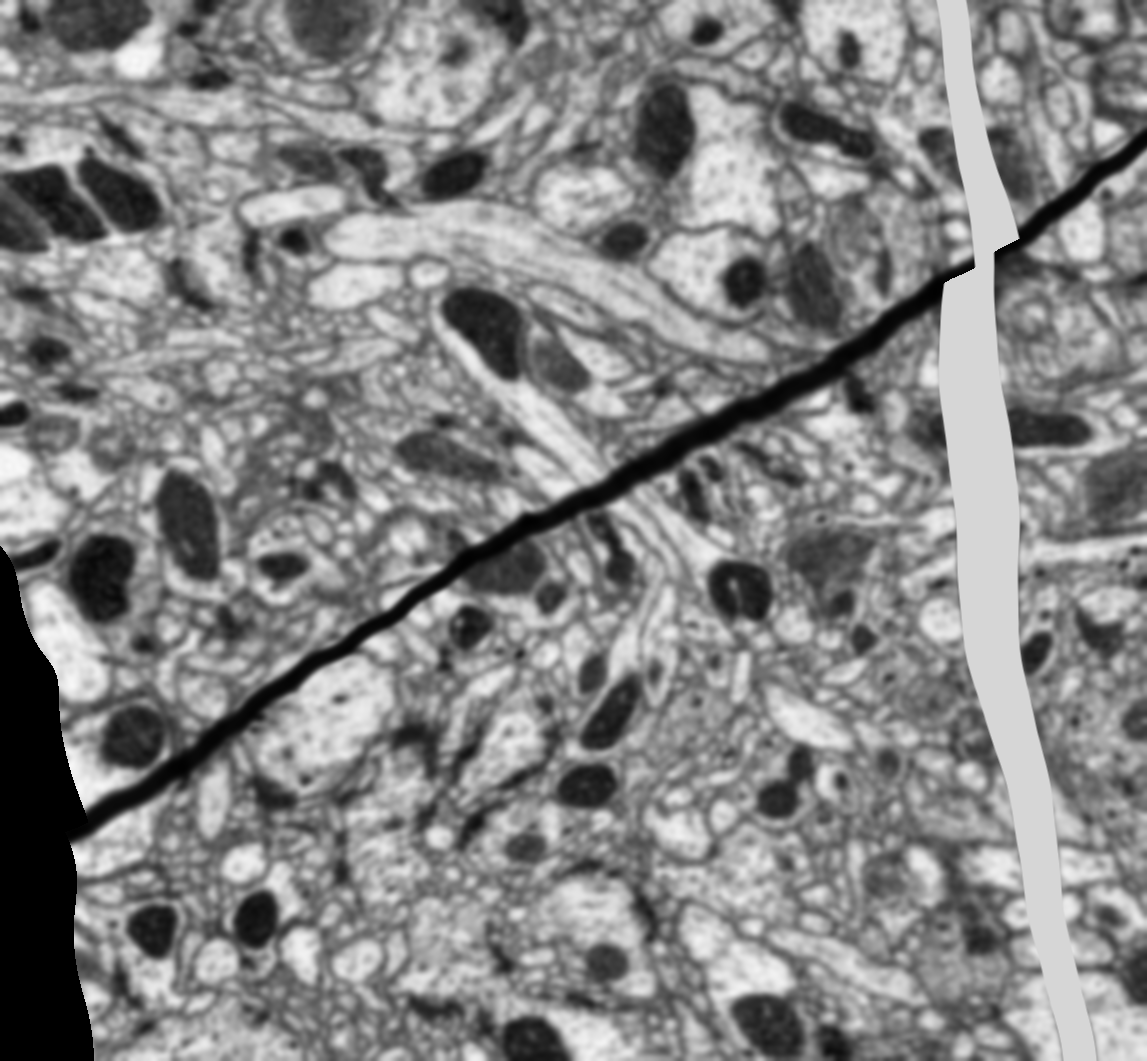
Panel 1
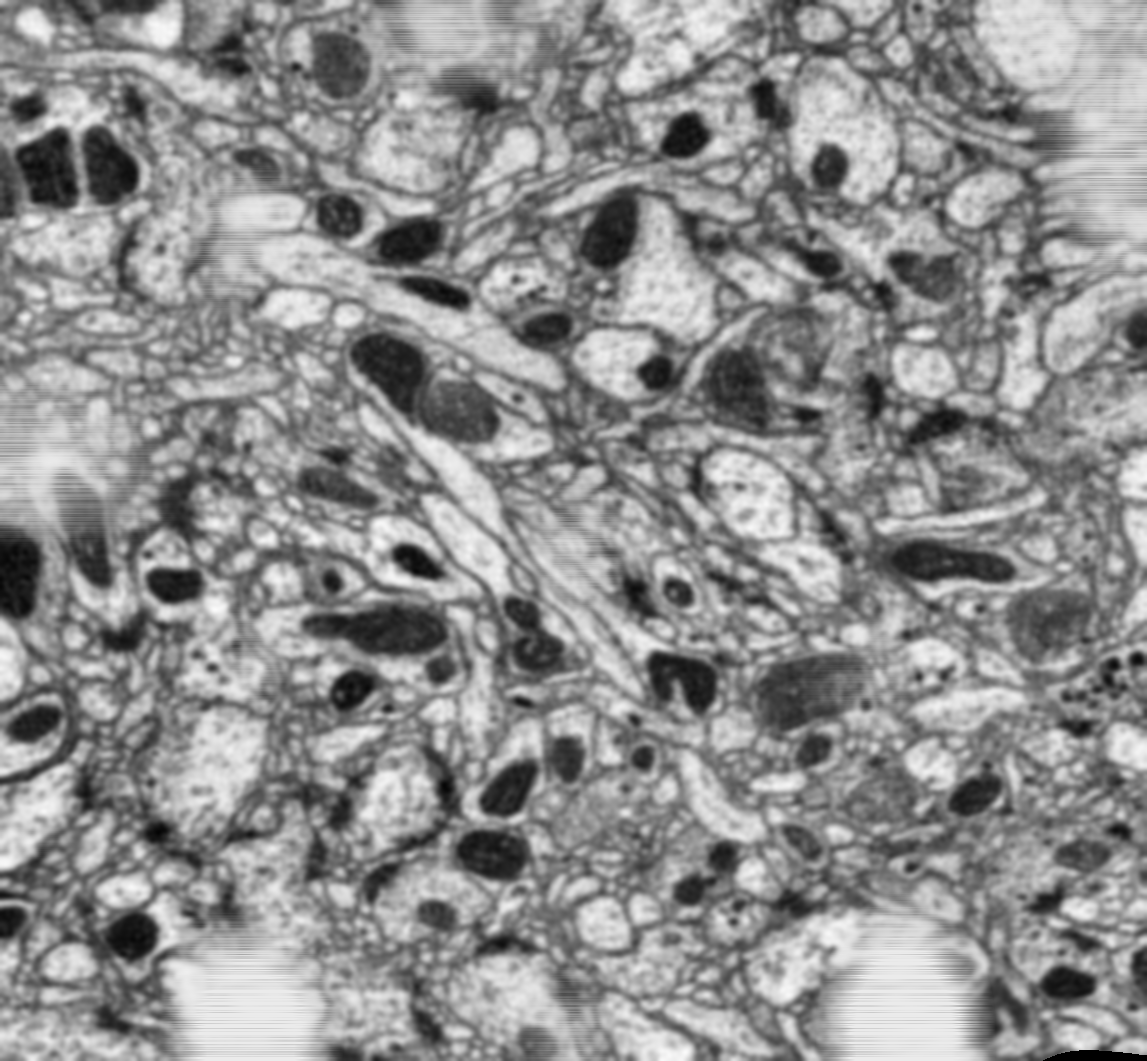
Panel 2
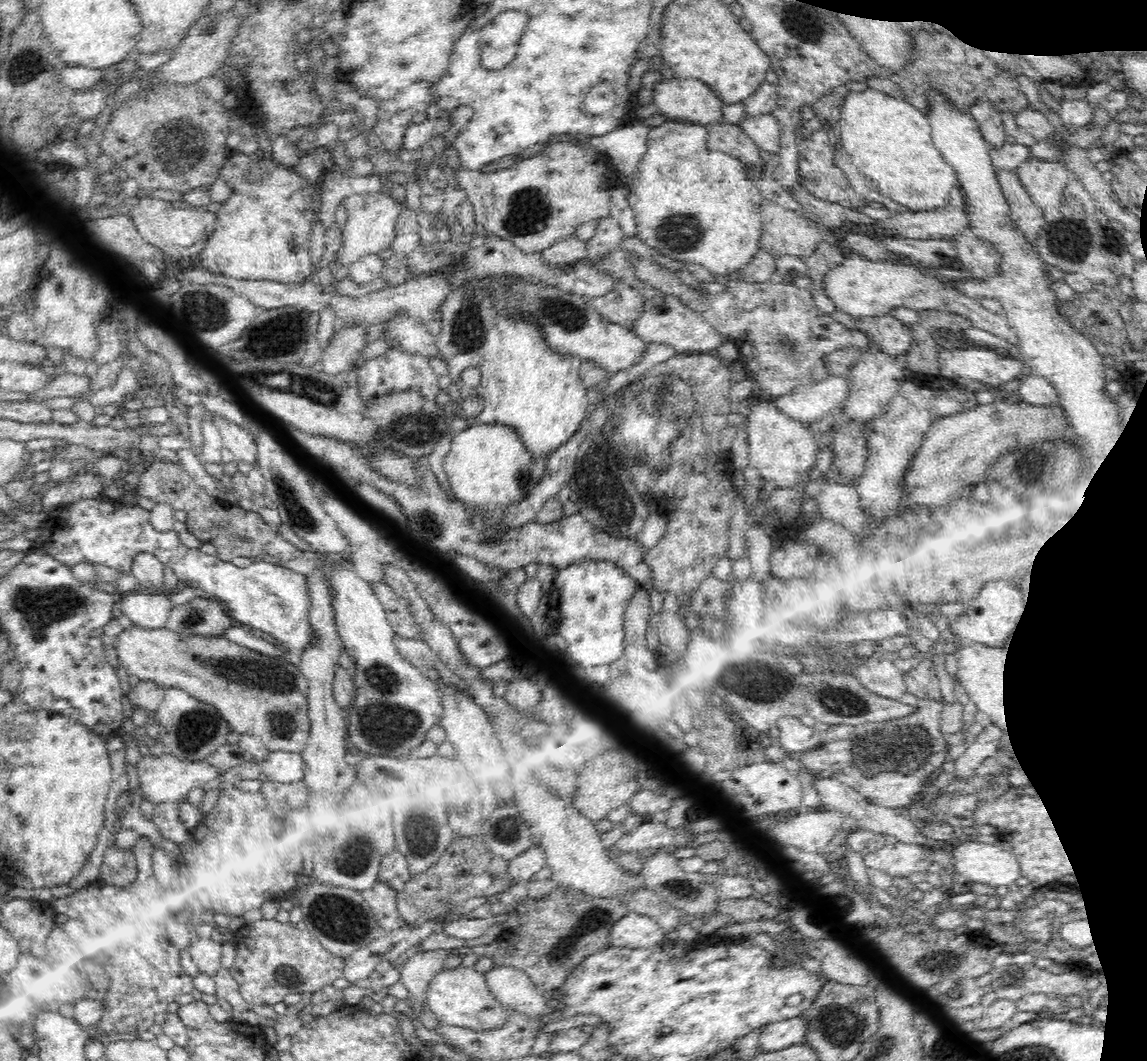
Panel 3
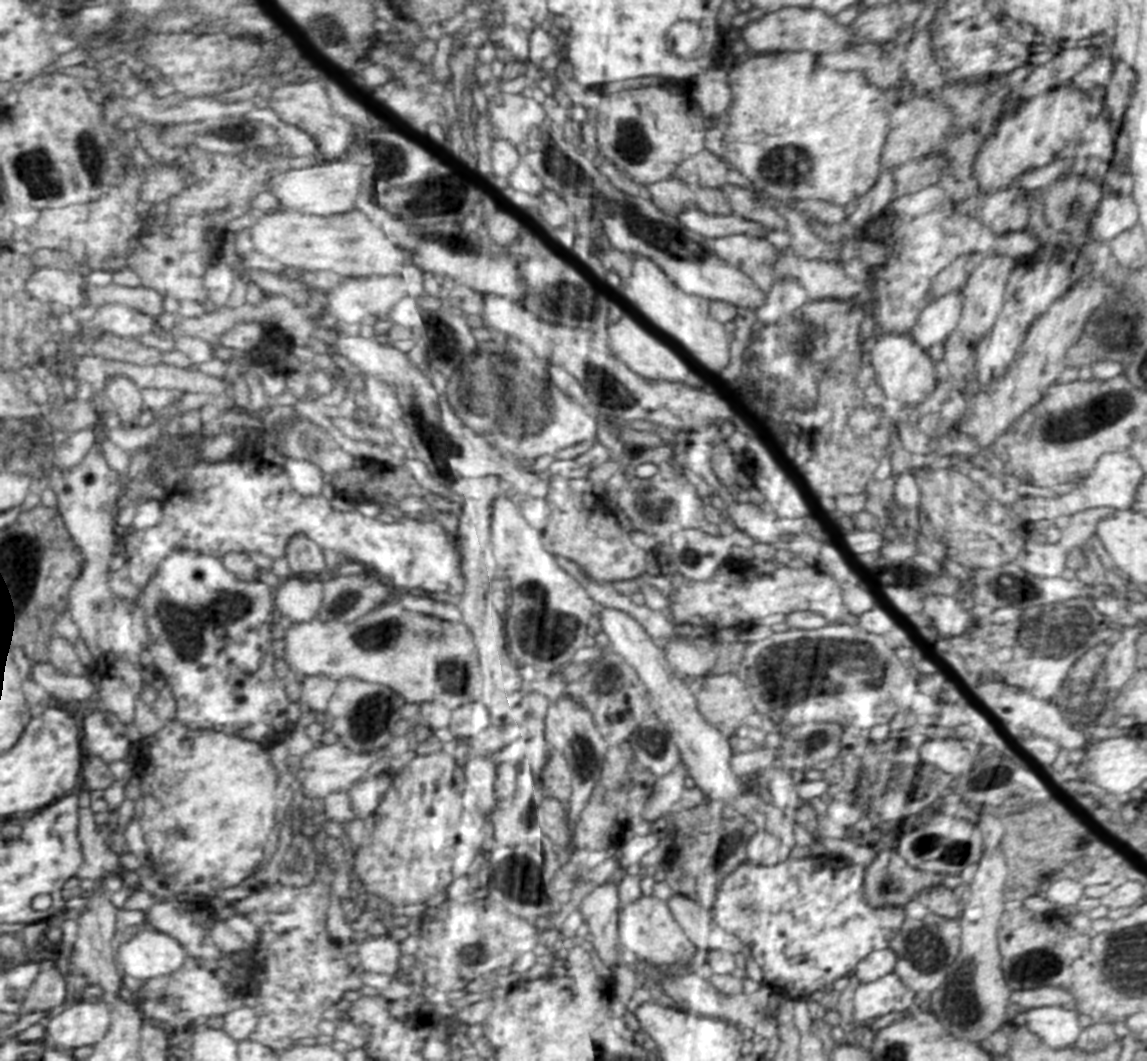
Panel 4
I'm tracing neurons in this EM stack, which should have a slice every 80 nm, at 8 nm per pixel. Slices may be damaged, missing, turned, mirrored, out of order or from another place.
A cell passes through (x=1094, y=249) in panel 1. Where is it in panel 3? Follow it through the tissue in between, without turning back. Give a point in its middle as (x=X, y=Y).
(x=893, y=441)

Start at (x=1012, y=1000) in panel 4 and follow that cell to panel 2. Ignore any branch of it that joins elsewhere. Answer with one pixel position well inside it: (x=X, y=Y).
(x=1109, y=1023)

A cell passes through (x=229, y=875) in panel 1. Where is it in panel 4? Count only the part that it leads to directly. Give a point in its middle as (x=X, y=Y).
(x=151, y=956)

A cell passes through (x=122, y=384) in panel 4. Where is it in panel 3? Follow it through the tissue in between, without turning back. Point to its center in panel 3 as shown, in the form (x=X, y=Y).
(x=6, y=459)

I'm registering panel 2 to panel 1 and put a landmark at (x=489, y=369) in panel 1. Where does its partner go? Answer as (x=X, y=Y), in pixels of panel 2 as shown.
(x=395, y=412)

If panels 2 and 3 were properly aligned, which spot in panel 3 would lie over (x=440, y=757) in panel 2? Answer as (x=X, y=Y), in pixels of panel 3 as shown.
(x=279, y=820)

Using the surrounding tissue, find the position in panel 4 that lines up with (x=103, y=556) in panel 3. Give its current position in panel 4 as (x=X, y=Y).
(x=246, y=535)

